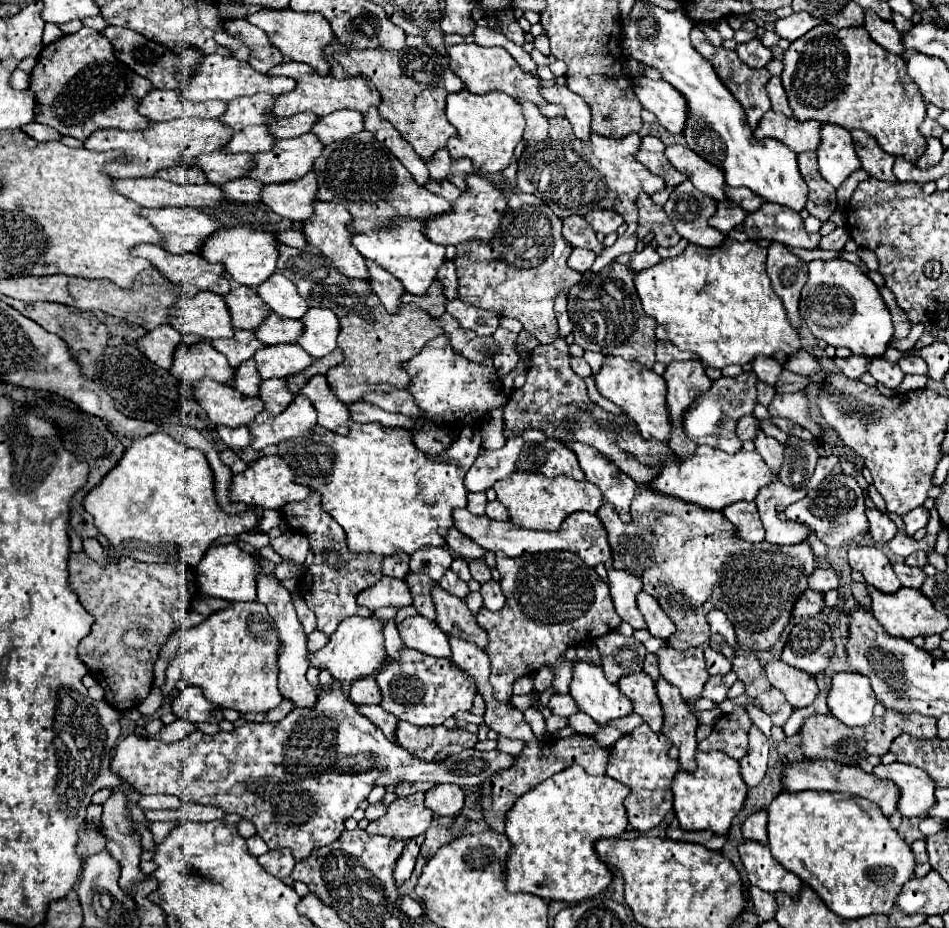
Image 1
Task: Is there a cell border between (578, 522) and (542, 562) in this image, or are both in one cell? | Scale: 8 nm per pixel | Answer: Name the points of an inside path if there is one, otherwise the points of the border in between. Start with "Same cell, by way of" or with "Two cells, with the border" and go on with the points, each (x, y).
Two cells, with the border (495, 553), (502, 551), (505, 555), (515, 558), (526, 554), (570, 551), (578, 555), (589, 567), (595, 568)

